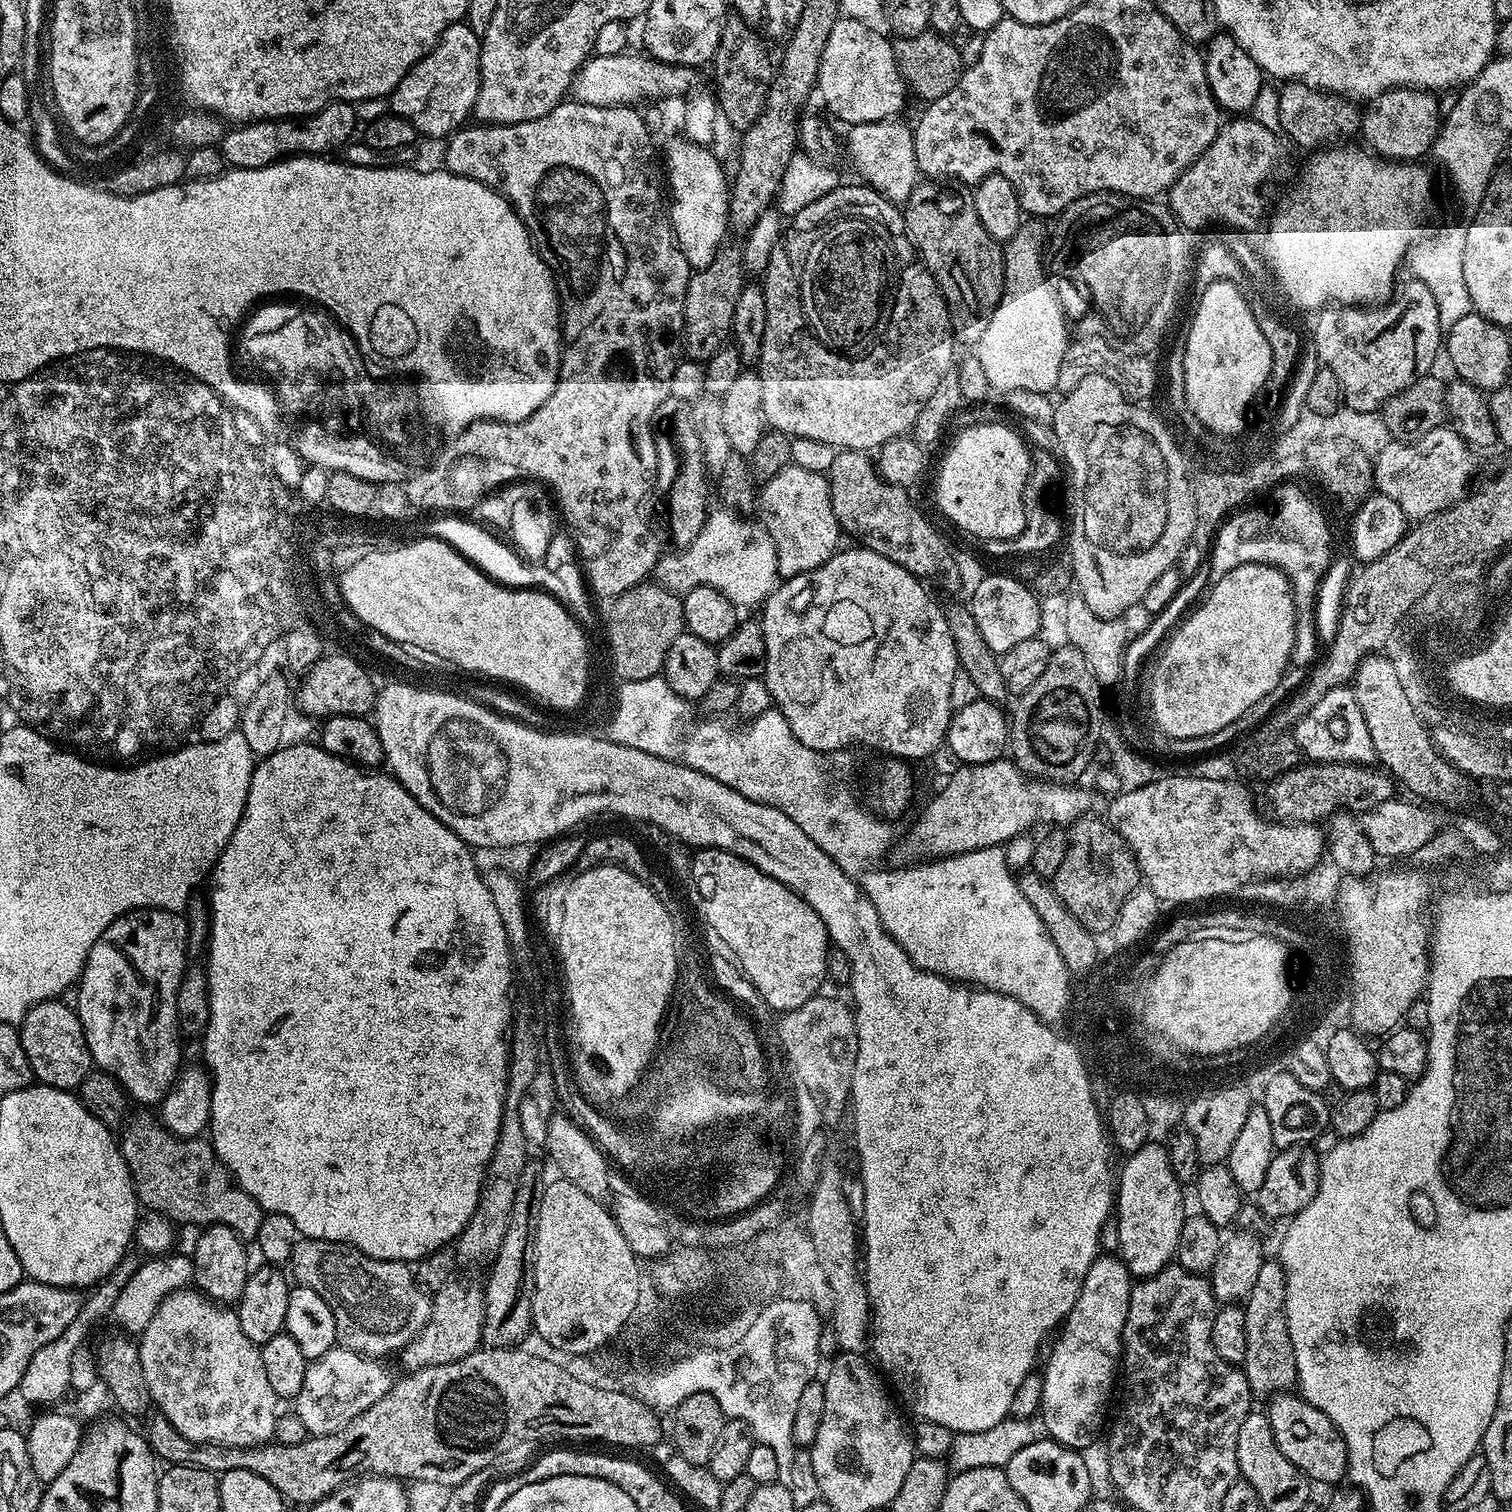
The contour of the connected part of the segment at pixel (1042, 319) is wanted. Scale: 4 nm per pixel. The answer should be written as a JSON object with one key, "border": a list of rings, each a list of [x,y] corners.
{"border":[[[1036,218],[1025,219],[1015,232],[1014,238],[1005,241],[1002,248],[1004,254],[1003,294],[982,332],[982,337],[974,346],[974,354],[985,370],[987,381],[990,382],[993,391],[1000,394],[1012,390],[1038,391],[1047,394],[1055,391],[1059,367],[1062,366],[1062,358],[1065,357],[1070,343],[1066,328],[1068,320],[1063,314],[1061,291],[1049,283],[1046,268],[1042,266],[1046,228],[1044,232],[1041,224],[1043,223]]]}

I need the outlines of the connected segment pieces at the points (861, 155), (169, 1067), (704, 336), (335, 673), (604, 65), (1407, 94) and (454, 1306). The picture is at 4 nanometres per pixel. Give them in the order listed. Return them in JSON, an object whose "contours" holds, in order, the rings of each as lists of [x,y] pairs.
{"contours":[[[[882,119],[876,123],[851,125],[848,130],[848,150],[852,164],[867,187],[887,197],[891,203],[905,203],[920,180],[917,152],[914,150],[913,129],[901,119]]],[[[137,908],[134,912],[128,912],[124,916],[116,917],[116,920],[102,934],[102,938],[98,938],[94,942],[94,946],[88,952],[88,957],[84,963],[84,970],[80,973],[78,987],[78,1006],[75,1010],[82,1022],[82,1030],[84,1037],[88,1043],[88,1049],[92,1055],[92,1063],[101,1072],[108,1072],[120,1083],[125,1092],[133,1101],[136,1100],[140,1104],[159,1105],[165,1094],[172,1089],[172,1083],[180,1075],[182,1061],[180,1061],[180,1040],[182,1041],[182,1033],[180,1030],[180,1022],[176,1019],[176,999],[178,998],[178,986],[184,977],[184,969],[186,961],[184,961],[184,947],[188,944],[188,928],[184,925],[183,915],[166,912],[163,908]]],[[[721,247],[710,266],[693,271],[684,295],[684,335],[682,348],[692,362],[706,362],[715,352],[725,347],[732,334],[734,306],[738,294],[746,287],[746,273],[741,260],[741,249]]],[[[324,654],[315,665],[303,673],[300,684],[300,708],[308,716],[327,718],[338,714],[367,717],[376,707],[377,685],[372,685],[373,673],[358,663],[355,655]]],[[[593,55],[580,68],[580,73],[572,83],[571,95],[575,103],[590,106],[606,106],[618,108],[621,106],[639,105],[639,100],[664,100],[667,96],[684,98],[697,87],[697,69],[687,68],[681,64],[664,64],[647,55],[628,56],[597,56]]],[[[1392,88],[1369,103],[1362,116],[1362,137],[1373,148],[1371,151],[1388,162],[1416,162],[1421,159],[1419,156],[1427,157],[1442,123],[1442,108],[1440,112],[1440,104],[1432,96],[1435,95],[1431,91],[1422,88]]],[[[453,1282],[442,1286],[432,1296],[432,1313],[428,1319],[428,1324],[420,1333],[411,1340],[406,1347],[401,1348],[398,1353],[400,1364],[408,1372],[417,1372],[426,1366],[442,1366],[455,1360],[461,1360],[477,1351],[481,1347],[480,1335],[484,1329],[484,1293],[479,1287],[463,1288],[459,1282]]]]}

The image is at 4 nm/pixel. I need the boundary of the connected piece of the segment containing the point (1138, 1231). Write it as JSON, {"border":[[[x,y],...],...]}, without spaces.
{"border":[[[1149,1142],[1142,1150],[1127,1157],[1124,1169],[1118,1172],[1118,1187],[1114,1192],[1114,1221],[1118,1228],[1118,1255],[1133,1277],[1158,1274],[1173,1263],[1178,1234],[1182,1234],[1185,1189],[1170,1166],[1167,1147]]]}

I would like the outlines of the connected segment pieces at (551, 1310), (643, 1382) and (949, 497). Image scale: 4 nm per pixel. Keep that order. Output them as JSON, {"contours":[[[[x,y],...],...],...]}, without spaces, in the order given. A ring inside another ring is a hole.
{"contours":[[[[556,1178],[552,1185],[545,1187],[540,1194],[540,1209],[536,1212],[536,1223],[530,1249],[530,1303],[532,1306],[532,1326],[535,1335],[544,1339],[543,1343],[558,1350],[569,1351],[572,1355],[586,1355],[588,1353],[599,1353],[609,1343],[608,1339],[617,1337],[624,1329],[627,1318],[630,1317],[633,1300],[636,1299],[636,1269],[638,1257],[632,1252],[632,1247],[626,1242],[622,1230],[616,1224],[615,1215],[604,1209],[605,1205],[599,1200],[590,1198],[583,1190],[578,1190],[569,1180]]],[[[781,1301],[774,1302],[774,1306],[766,1308],[759,1318],[759,1323],[751,1328],[747,1335],[731,1341],[727,1346],[719,1346],[715,1352],[699,1352],[683,1358],[682,1362],[675,1362],[674,1366],[663,1367],[662,1370],[651,1373],[640,1373],[637,1388],[644,1396],[645,1405],[653,1408],[660,1414],[674,1410],[680,1404],[680,1397],[688,1398],[696,1394],[697,1388],[705,1388],[722,1406],[725,1417],[742,1420],[751,1427],[757,1443],[769,1446],[777,1455],[778,1482],[787,1488],[794,1499],[797,1509],[812,1505],[821,1499],[818,1480],[814,1476],[811,1455],[800,1449],[794,1441],[794,1419],[801,1402],[802,1391],[812,1379],[815,1379],[820,1364],[820,1338],[822,1324],[819,1318],[819,1309],[808,1301]]],[[[976,424],[966,429],[945,454],[940,464],[940,477],[936,480],[936,500],[946,519],[953,520],[962,531],[977,536],[980,542],[1013,539],[1027,522],[1024,487],[1031,469],[1030,448],[1020,441],[1018,433],[1011,432],[1004,424]]]]}

